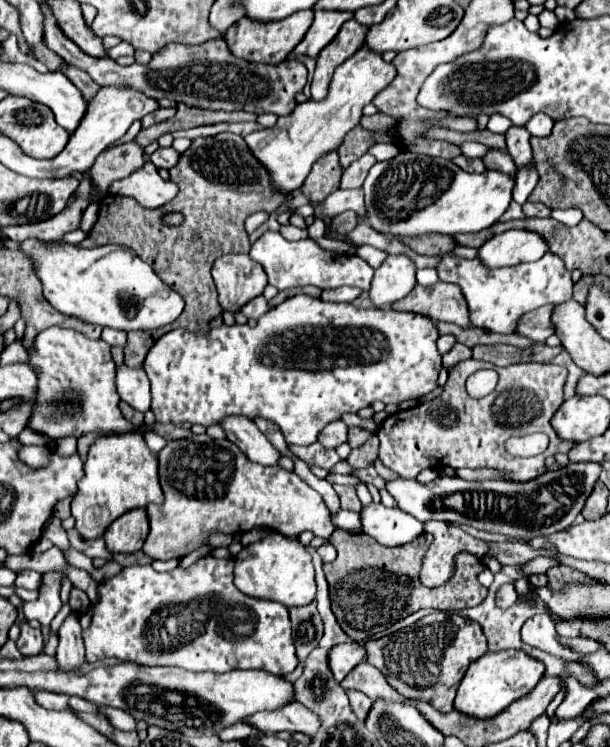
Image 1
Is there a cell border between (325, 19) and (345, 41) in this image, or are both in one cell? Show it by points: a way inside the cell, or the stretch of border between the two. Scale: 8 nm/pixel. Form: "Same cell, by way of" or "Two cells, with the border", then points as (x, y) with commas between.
Two cells, with the border (317, 59), (317, 55), (338, 35), (340, 28), (354, 17)

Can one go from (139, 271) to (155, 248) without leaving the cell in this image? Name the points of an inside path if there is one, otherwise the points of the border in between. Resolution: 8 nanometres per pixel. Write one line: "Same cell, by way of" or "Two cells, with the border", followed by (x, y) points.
Two cells, with the border (110, 245), (119, 244), (127, 249), (131, 249), (135, 255), (138, 255), (144, 262), (149, 263), (152, 270), (154, 270), (164, 284), (175, 290)

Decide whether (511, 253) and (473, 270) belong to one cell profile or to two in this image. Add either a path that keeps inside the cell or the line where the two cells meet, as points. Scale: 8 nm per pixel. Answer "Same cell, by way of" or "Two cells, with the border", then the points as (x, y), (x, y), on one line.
Two cells, with the border (479, 258), (483, 265), (490, 268), (503, 268), (537, 262), (551, 251)

